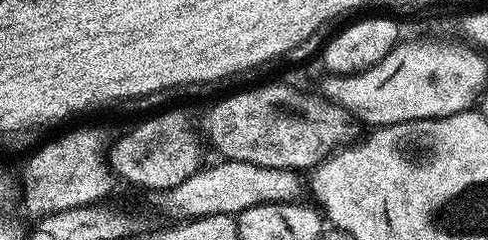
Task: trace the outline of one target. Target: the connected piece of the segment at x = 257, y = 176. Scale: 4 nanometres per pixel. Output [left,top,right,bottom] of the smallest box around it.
[169,159,305,217]

